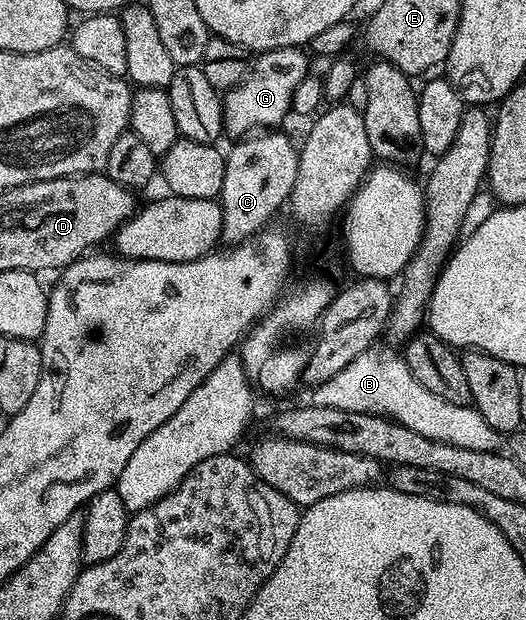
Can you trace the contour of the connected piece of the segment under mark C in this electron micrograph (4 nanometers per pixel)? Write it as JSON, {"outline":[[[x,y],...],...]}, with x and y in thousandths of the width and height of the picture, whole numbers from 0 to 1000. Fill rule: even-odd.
{"outline":[[[498,210],[454,224],[439,245],[428,247],[422,331],[422,387],[432,395],[454,394],[489,374],[500,373],[513,355],[549,324],[563,300],[567,279],[565,231],[557,232],[536,210]]]}

